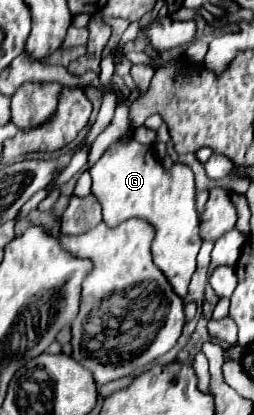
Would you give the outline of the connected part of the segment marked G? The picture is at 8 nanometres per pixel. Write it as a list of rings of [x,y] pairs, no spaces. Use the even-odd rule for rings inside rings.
[[[131,140],[129,144],[111,144],[99,162],[91,166],[89,174],[93,178],[91,194],[99,200],[103,222],[107,226],[117,226],[129,218],[141,218],[153,224],[153,262],[171,282],[173,290],[185,298],[197,264],[195,258],[203,242],[199,236],[199,214],[195,208],[195,182],[191,168],[173,164],[171,170],[165,170],[149,146]]]

